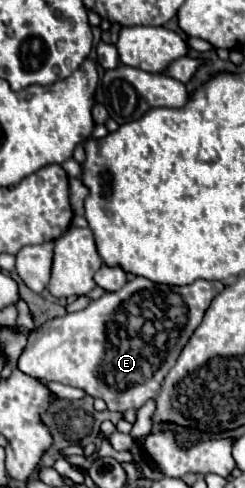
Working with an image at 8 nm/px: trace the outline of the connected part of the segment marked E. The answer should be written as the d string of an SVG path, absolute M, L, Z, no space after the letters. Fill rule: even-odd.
M132 277L122 289L104 293L100 299L92 301L86 309L76 311L76 313L66 313L64 317L50 319L50 321L46 321L42 327L34 329L34 331L30 333L30 337L28 337L28 345L26 345L24 353L22 353L20 359L18 359L18 369L24 371L26 375L32 375L32 377L36 377L36 379L42 379L42 381L58 381L58 383L62 383L62 385L72 385L72 387L84 389L90 397L100 397L100 399L104 399L104 403L108 405L108 411L124 413L124 411L128 411L128 409L140 409L148 399L152 399L152 397L160 391L160 385L162 385L164 377L168 375L168 371L174 367L174 363L176 363L180 351L184 349L184 345L188 343L188 339L192 337L192 333L196 331L196 327L202 323L202 317L204 317L206 309L210 307L210 301L212 301L222 289L224 289L224 283L220 283L220 281L206 281L206 279L198 279L198 281L190 283L190 285L182 285L182 287L180 287L180 285L162 285L162 283L154 283L154 281L146 279L146 277ZM118 321L138 321L138 323L140 323L140 325L138 325L138 341L130 339L128 329L118 331Z

